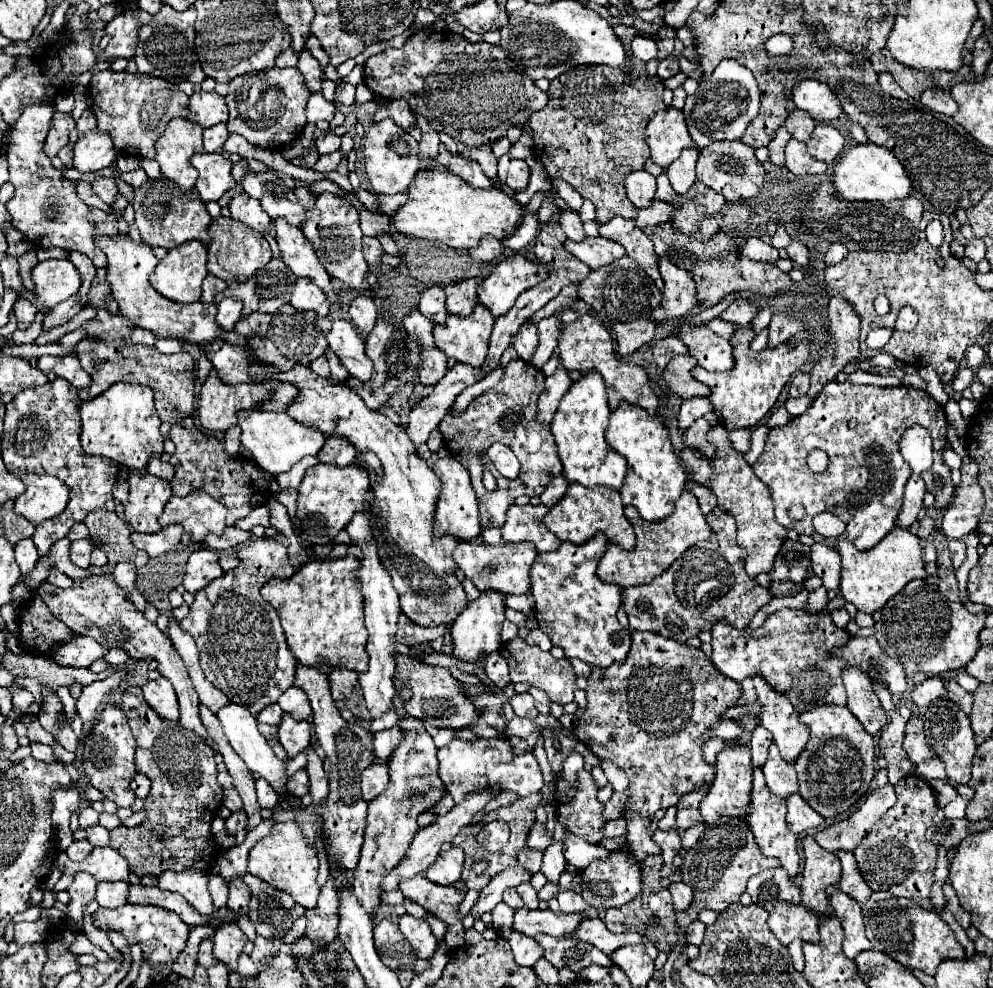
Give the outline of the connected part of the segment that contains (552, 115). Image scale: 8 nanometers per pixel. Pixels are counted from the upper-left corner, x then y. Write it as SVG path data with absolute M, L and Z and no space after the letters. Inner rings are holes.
M613 25L617 37L621 39L621 43L625 43L625 49L629 53L631 59L631 69L633 73L621 73L619 69L607 67L607 65L577 65L565 73L561 73L559 77L555 77L551 81L551 87L547 91L549 95L549 103L547 107L543 107L541 111L535 111L529 117L529 125L533 129L533 141L535 141L535 157L543 163L545 171L551 177L559 177L565 179L569 185L573 185L583 199L593 201L595 209L597 209L597 221L599 223L607 223L609 219L613 219L615 215L621 215L625 219L633 219L633 211L635 205L629 203L625 189L621 187L621 175L625 171L633 171L633 169L641 169L645 159L649 159L649 145L645 141L645 127L649 123L649 119L657 113L667 109L667 105L663 103L663 79L649 77L647 69L645 69L645 61L637 59L629 47L631 39L635 37L635 27L627 27L627 25ZM617 167L617 197L615 193L611 195L611 185L607 181L607 177L603 173L607 173L607 169Z

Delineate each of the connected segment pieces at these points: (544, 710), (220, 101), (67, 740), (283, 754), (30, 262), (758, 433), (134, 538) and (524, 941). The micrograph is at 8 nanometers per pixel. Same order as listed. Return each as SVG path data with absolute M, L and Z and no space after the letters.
M531 687L529 693L531 693L531 697L535 699L535 707L537 707L537 711L539 711L541 715L549 715L549 705L551 705L549 697L547 697L543 691L535 689L535 687Z
M195 91L189 97L189 115L191 121L199 123L201 127L213 127L217 123L227 121L227 107L225 99L219 93Z
M67 725L65 729L61 729L57 735L55 735L55 739L59 739L59 743L67 749L67 751L73 751L73 753L77 753L77 749L79 749L79 739L77 739L77 735L73 733L73 729Z
M259 723L259 731L261 731L261 735L267 739L267 743L271 745L273 753L275 753L279 759L285 759L285 761L287 761L287 759L289 759L289 757L287 757L287 751L281 747L281 743L279 743L279 739L277 739L277 727Z
M27 251L27 253L23 253L23 255L19 257L19 277L23 279L23 285L25 285L29 291L33 291L33 283L29 281L29 271L31 271L31 267L37 265L37 263L39 263L39 259L37 259L37 255L35 255L33 251Z
M759 425L759 427L753 429L753 433L751 433L751 449L745 453L747 463L753 465L757 461L757 457L763 453L763 443L765 443L767 433L769 433L767 425Z
M173 523L163 527L159 533L131 533L131 543L137 549L143 549L149 557L159 557L167 551L171 551L175 545L181 543L181 533L183 527L181 523Z
M513 929L511 935L509 935L509 945L511 945L513 955L515 955L515 961L517 961L519 965L533 967L533 965L543 957L541 945L539 945L535 939L531 939L531 937L527 937L527 935L515 931L515 929Z

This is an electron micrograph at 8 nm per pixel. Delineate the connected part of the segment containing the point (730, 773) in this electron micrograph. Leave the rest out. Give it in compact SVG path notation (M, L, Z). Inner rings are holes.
M733 743L729 747L725 747L719 755L717 755L717 763L715 763L715 783L713 787L707 791L707 795L703 797L699 811L705 819L705 823L713 823L717 817L721 815L739 815L745 817L745 809L749 805L749 787L751 787L751 745L741 745L741 743Z

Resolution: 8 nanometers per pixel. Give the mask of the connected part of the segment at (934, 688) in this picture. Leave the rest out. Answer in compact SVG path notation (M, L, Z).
M927 677L923 683L915 685L911 691L913 703L917 707L927 707L931 705L935 699L939 699L945 693L945 685L939 677Z

